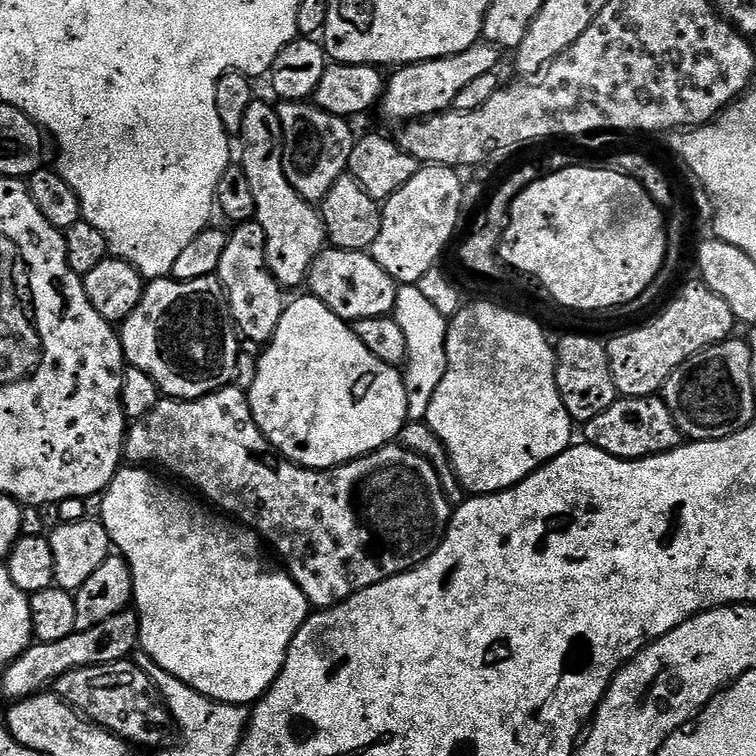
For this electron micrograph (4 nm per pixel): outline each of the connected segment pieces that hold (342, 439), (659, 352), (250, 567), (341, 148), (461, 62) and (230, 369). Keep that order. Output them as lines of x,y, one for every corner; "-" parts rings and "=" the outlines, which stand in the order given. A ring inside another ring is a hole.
304,294
304,296
298,297
293,304
291,301
285,307
276,332
261,352
264,353
259,353
256,361
256,377
251,388
247,389
248,405
252,411
252,421
258,426
258,430
262,430
262,434
268,439
269,444
285,461
298,464
301,468
315,468
317,470
337,468
340,464
358,459
359,456
365,456
379,448
385,448
399,437
400,431
403,430
405,424
409,423
408,411
406,410
406,386
401,369
395,364
387,364
374,358
374,354
370,354
370,350
366,350
366,346
362,346
362,342
358,342
358,338
352,333
351,323
335,316
314,295
=
702,282
695,283
686,285
657,320
607,341
610,370
621,397
657,395
682,362
733,335
732,327
737,327
738,321
730,306
726,306
726,302
=
124,466
116,473
115,478
109,482
108,487
102,493
102,499
99,501
101,504
98,519
108,531
115,551
124,557
124,561
128,563
132,571
134,611
140,618
139,647
162,670
174,674
174,678
186,682
186,686
198,690
204,696
209,696
211,700
217,700
223,704
252,706
278,678
284,665
284,655
288,653
288,647
294,634
298,634
298,630
308,620
310,605
306,594
302,594
302,590
294,582
291,574
279,563
276,565
268,561
268,556
264,553
265,545
251,528
209,510
199,499
196,500
183,496
178,489
171,488
164,480
159,480
147,467
=
284,102
276,108
276,113
280,119
280,125
284,128
284,173
290,186
303,200
322,202
330,186
334,186
334,182
338,182
338,178
348,172
354,143
352,128
348,125
351,123
345,117
323,112
312,102
=
477,42
466,50
453,56
443,56
437,60
423,60
417,64
405,64
397,67
393,76
389,75
383,96
380,97
379,111
384,111
395,122
426,120
430,116
439,116
441,112
452,108
454,98
469,82
487,72
499,69
501,49
487,42
=
216,276
193,280
161,278
151,281
145,287
136,309
119,325
118,335
120,344
124,347
125,361
131,367
150,374
165,397
197,400
220,388
229,387
236,379
236,360
240,357
242,348
241,345
236,345
238,336
230,323
224,288

